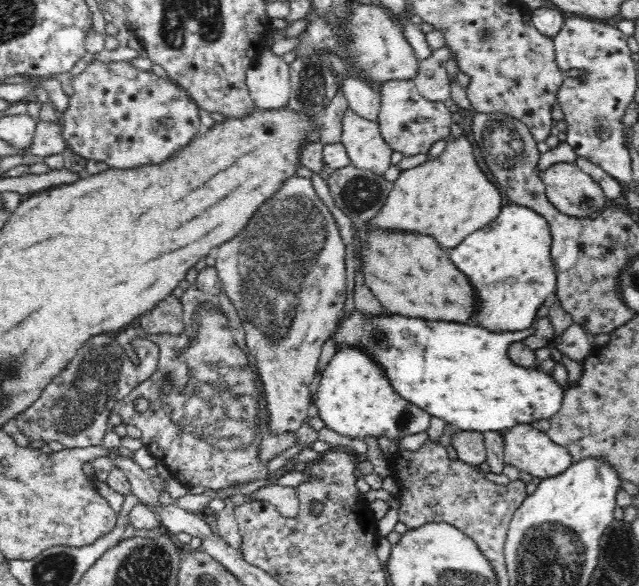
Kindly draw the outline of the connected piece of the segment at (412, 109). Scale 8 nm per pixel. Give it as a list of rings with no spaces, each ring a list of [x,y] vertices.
[[[390,80],[381,83],[380,111],[377,116],[380,133],[391,150],[403,156],[428,153],[438,140],[449,136],[451,113],[441,102],[434,102],[419,95],[414,80]]]

